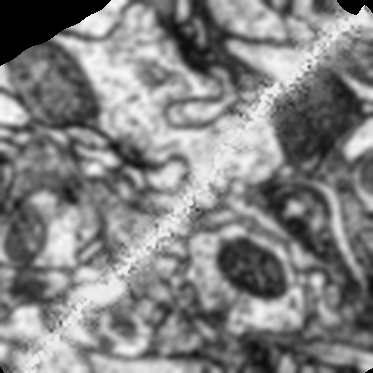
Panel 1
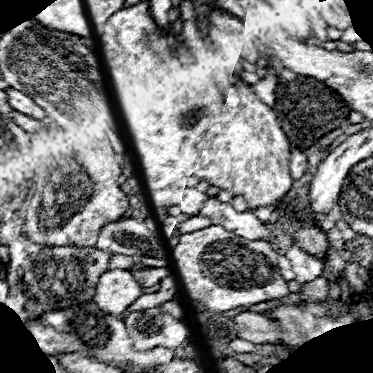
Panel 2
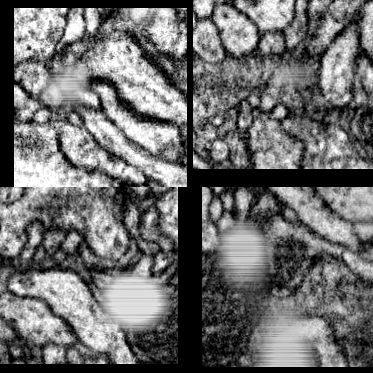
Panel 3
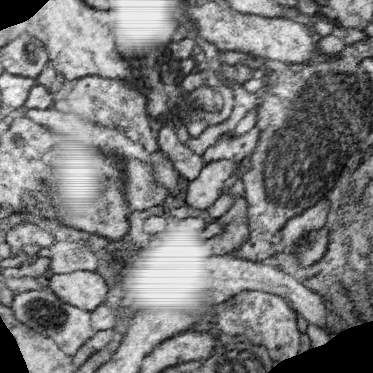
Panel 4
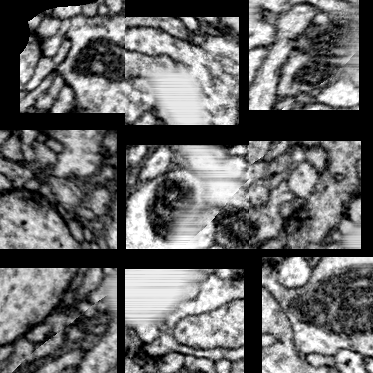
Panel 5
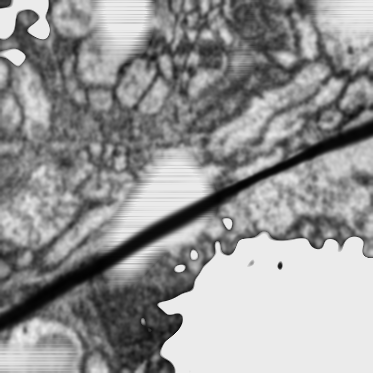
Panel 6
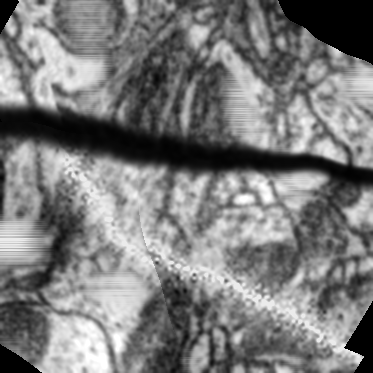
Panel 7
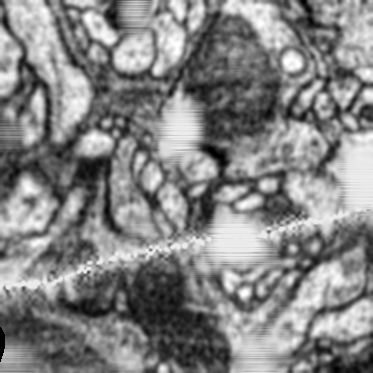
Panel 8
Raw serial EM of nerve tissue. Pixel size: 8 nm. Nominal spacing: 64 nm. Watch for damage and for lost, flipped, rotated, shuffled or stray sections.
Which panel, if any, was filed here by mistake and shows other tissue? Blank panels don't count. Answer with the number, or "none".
5

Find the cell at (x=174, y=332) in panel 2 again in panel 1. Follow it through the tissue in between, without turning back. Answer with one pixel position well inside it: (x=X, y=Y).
(x=125, y=332)

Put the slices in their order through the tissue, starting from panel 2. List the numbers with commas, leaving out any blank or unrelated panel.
2, 7, 1, 6, 3, 4, 8

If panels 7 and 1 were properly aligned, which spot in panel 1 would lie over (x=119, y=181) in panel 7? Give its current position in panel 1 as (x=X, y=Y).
(x=201, y=128)

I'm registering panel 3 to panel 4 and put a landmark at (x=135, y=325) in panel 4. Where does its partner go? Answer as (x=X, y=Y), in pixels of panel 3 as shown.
(x=294, y=62)

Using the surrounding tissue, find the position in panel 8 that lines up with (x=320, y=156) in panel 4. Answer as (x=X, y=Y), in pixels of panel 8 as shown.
(x=157, y=309)

